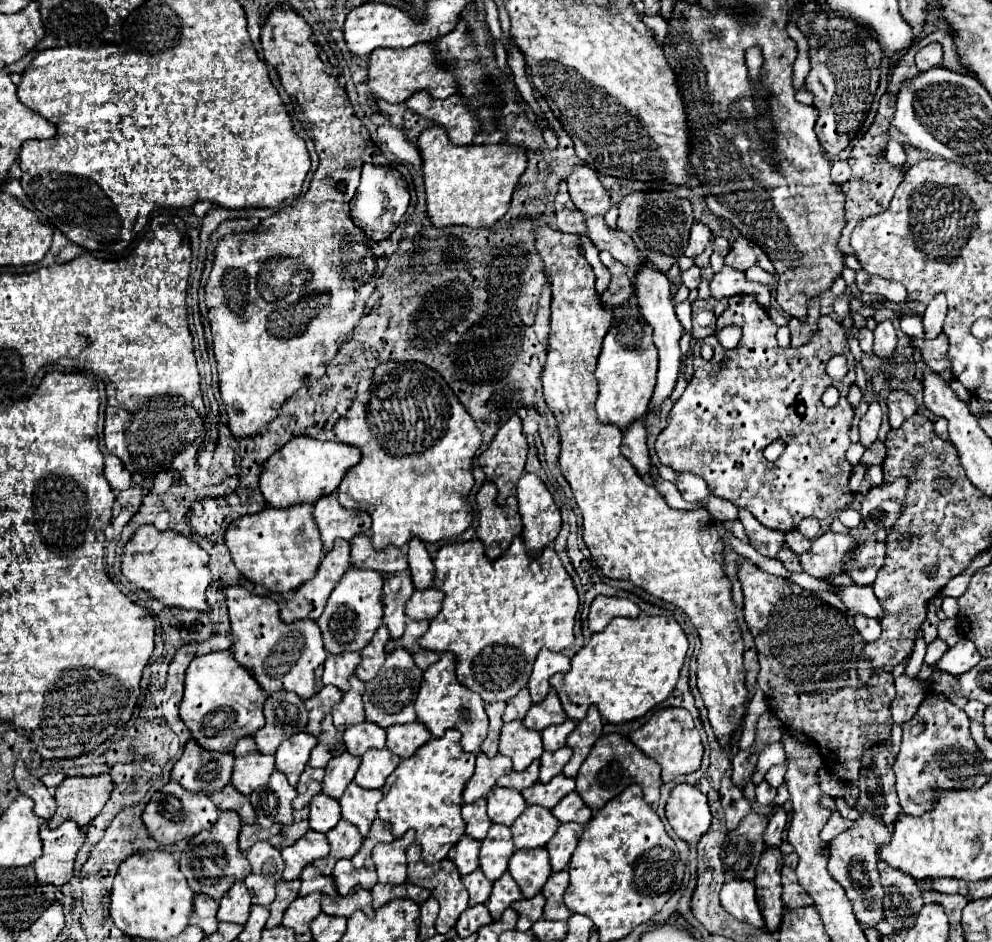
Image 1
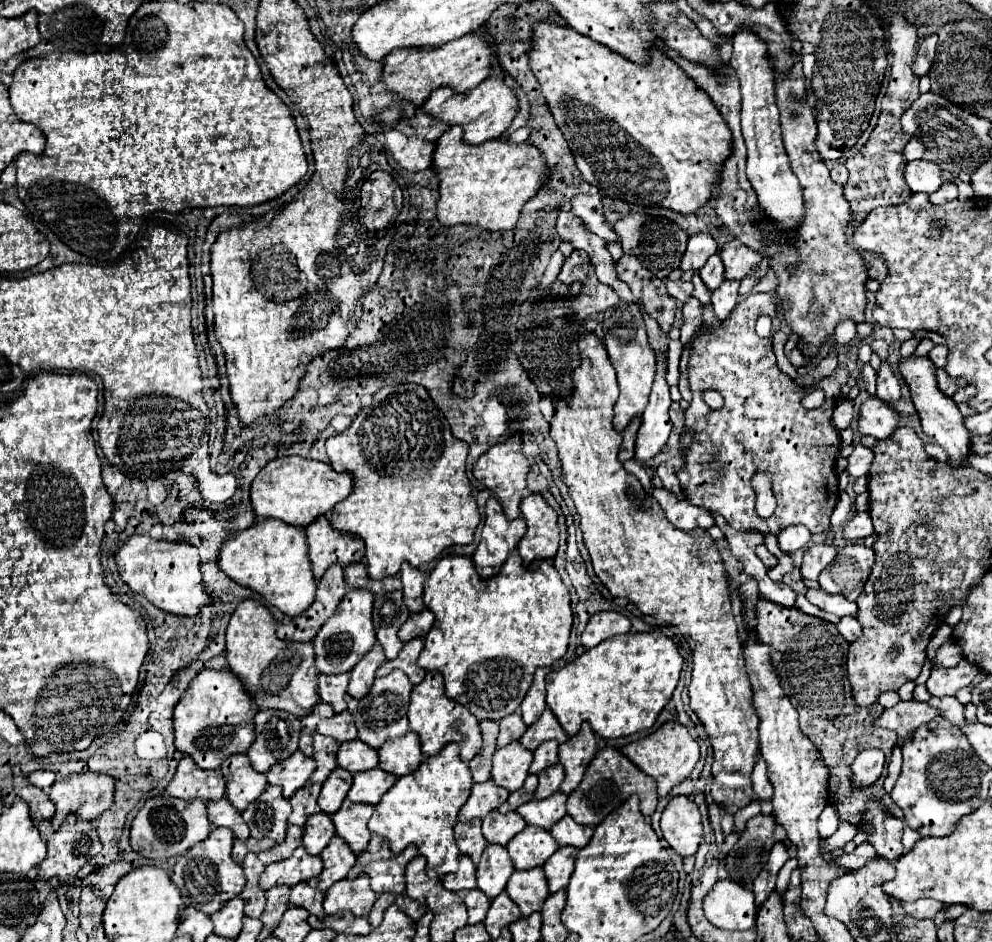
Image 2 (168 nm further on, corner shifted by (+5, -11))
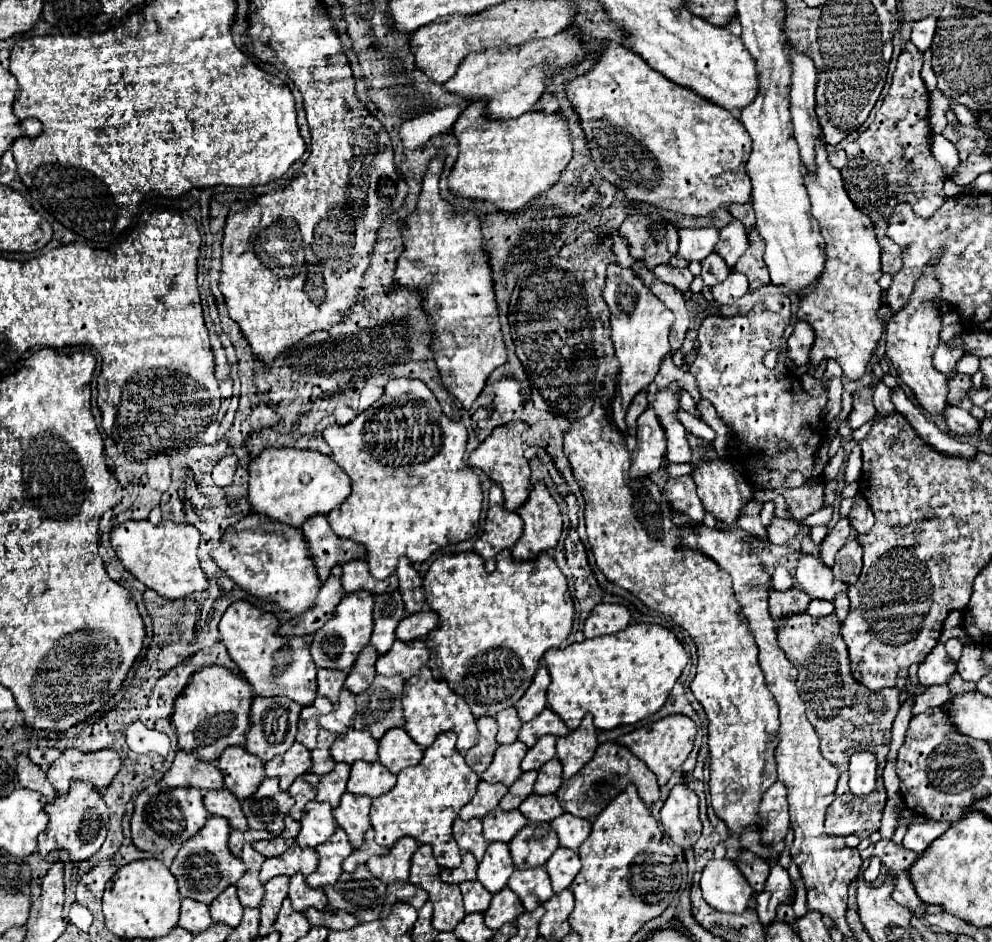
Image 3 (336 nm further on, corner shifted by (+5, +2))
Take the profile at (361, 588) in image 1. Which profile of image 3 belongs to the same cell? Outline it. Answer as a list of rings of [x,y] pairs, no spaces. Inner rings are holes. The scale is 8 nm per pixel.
[[[355,592],[351,596],[345,596],[335,608],[335,616],[313,636],[311,656],[317,668],[349,670],[355,664],[359,652],[369,644],[371,632],[373,632],[373,596],[369,596],[367,592]]]

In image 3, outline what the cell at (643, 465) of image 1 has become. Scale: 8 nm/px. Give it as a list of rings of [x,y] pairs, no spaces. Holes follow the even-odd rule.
[[[647,390],[639,392],[639,396],[635,396],[635,400],[631,402],[631,406],[627,408],[627,414],[625,414],[625,422],[627,422],[627,432],[631,436],[635,436],[635,428],[637,428],[637,418],[647,410],[649,406],[649,400],[647,400]]]

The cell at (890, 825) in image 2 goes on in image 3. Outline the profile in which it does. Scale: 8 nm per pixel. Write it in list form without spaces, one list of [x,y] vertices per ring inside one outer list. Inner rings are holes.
[[[881,840],[877,844],[871,844],[867,850],[863,850],[865,856],[879,856],[883,866],[887,868],[887,872],[891,874],[901,874],[907,872],[907,868],[911,868],[911,864],[919,858],[917,852],[905,850],[903,846],[889,842],[889,840]],[[869,852],[869,854],[865,854]]]

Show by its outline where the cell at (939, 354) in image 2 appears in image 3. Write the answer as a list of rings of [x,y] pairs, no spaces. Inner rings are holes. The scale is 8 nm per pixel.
[[[941,342],[939,346],[937,346],[937,350],[935,350],[935,356],[933,356],[933,366],[939,370],[939,372],[943,372],[947,378],[951,378],[951,376],[955,376],[955,372],[957,372],[957,362],[963,358],[963,348],[953,348],[953,350],[949,350],[947,348],[947,344],[945,342]]]

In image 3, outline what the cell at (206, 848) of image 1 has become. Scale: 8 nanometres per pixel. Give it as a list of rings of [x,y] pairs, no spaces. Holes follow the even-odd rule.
[[[211,816],[207,824],[197,832],[197,836],[193,836],[191,840],[187,840],[187,844],[181,846],[171,864],[171,874],[177,878],[179,894],[183,898],[193,898],[203,904],[211,904],[227,886],[235,884],[243,876],[245,864],[227,848],[229,832],[231,826],[225,818]]]

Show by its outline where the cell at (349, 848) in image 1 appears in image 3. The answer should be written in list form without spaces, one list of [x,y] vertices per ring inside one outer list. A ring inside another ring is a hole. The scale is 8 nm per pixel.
[[[337,828],[337,832],[331,836],[331,840],[325,844],[319,844],[315,850],[319,854],[319,868],[315,874],[307,876],[307,884],[311,888],[335,884],[335,880],[339,880],[339,876],[343,872],[341,862],[353,852],[353,848],[347,840],[347,834],[341,828]]]

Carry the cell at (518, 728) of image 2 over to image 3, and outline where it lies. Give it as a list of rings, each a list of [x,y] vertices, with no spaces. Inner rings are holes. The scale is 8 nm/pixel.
[[[507,708],[503,712],[499,712],[495,716],[497,724],[499,724],[499,734],[497,734],[497,742],[499,744],[511,744],[517,740],[519,728],[521,728],[521,720],[517,716],[515,708]]]

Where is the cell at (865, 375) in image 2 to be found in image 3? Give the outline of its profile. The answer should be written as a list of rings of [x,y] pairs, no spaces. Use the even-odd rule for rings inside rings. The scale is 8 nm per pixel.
[[[879,382],[875,386],[875,396],[873,396],[873,402],[875,402],[875,408],[877,408],[877,416],[885,416],[885,414],[891,414],[895,410],[895,406],[891,404],[891,396],[889,396],[889,388]]]

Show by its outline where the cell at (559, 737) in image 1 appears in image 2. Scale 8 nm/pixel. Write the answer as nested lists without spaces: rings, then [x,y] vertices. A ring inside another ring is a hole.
[[[545,741],[543,745],[539,745],[535,751],[533,751],[533,763],[531,763],[531,767],[529,767],[529,773],[539,773],[539,771],[543,771],[545,767],[549,767],[549,765],[555,765],[557,761],[559,761],[559,757],[557,757],[557,747],[559,747],[559,743],[557,741]]]

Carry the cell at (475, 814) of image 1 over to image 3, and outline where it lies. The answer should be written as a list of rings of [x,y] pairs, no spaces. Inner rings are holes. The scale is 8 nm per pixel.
[[[457,818],[453,824],[453,836],[463,852],[471,852],[477,858],[477,862],[483,858],[483,854],[487,850],[487,842],[483,840],[481,820],[473,818],[469,822],[463,822]]]

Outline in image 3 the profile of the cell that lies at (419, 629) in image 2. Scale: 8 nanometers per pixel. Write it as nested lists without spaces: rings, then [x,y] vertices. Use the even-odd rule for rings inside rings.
[[[423,610],[419,614],[411,614],[405,620],[399,622],[399,628],[395,632],[397,640],[411,642],[411,640],[425,640],[425,636],[439,624],[435,612]]]

